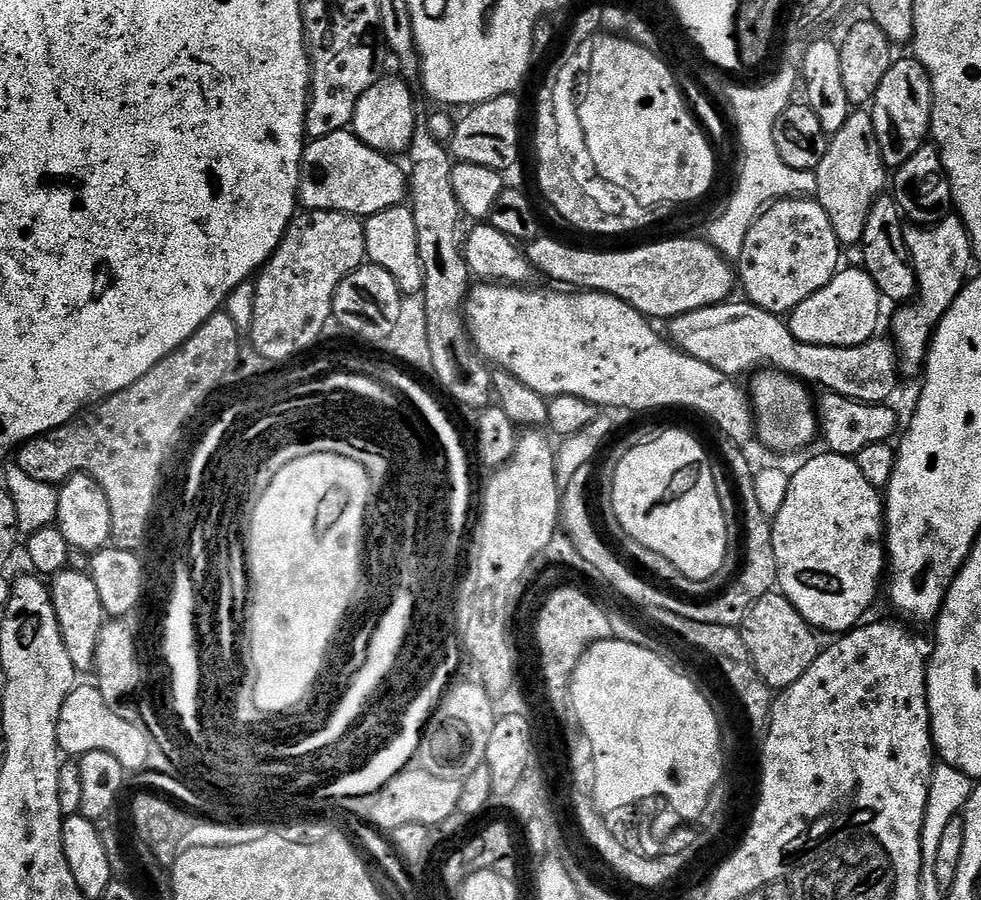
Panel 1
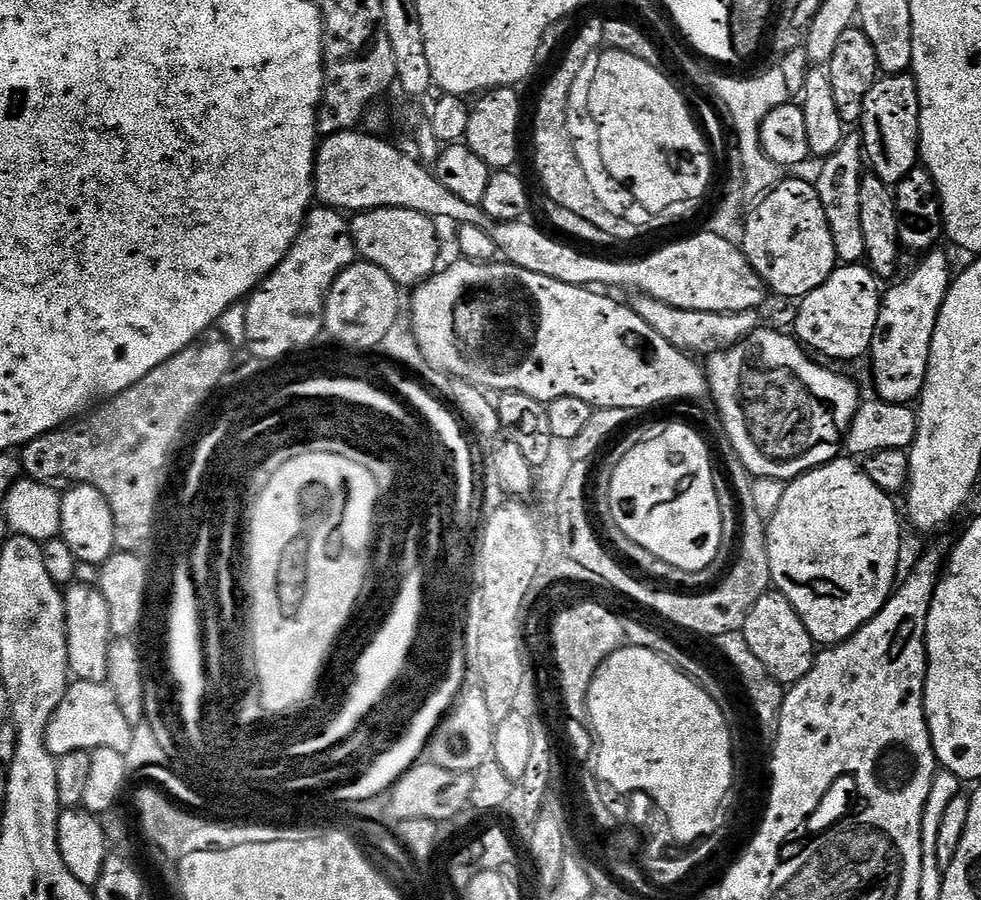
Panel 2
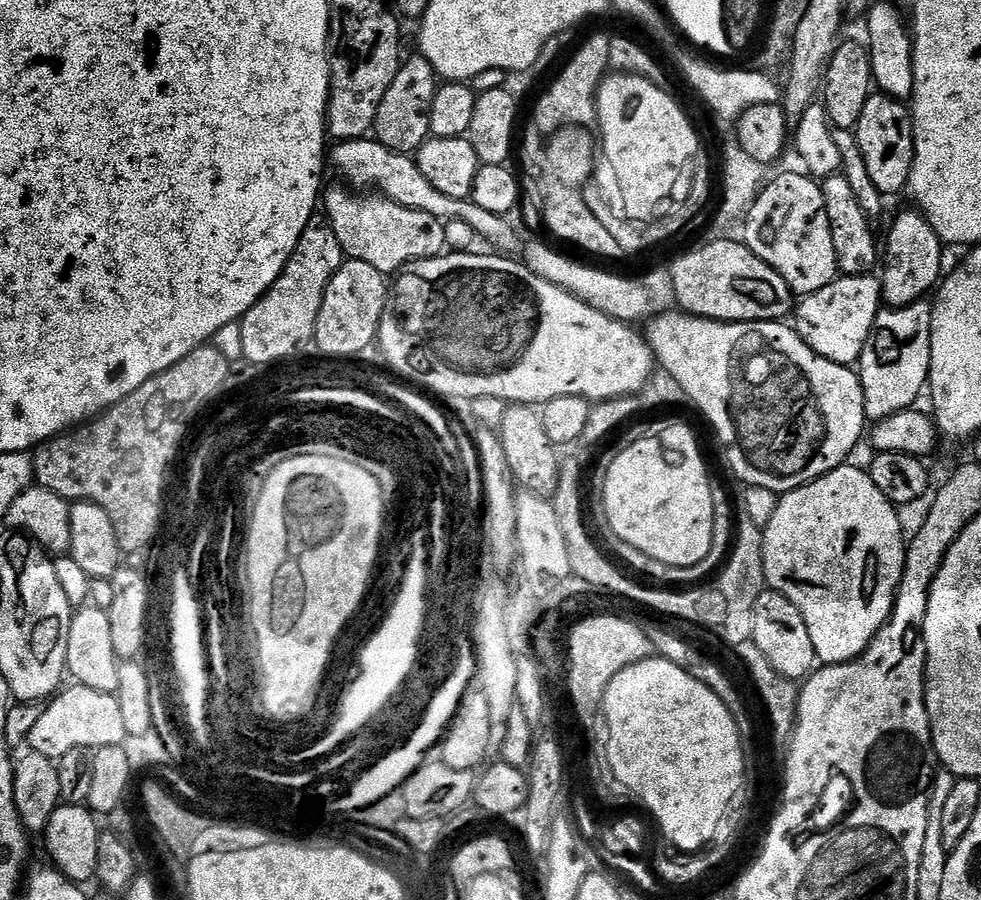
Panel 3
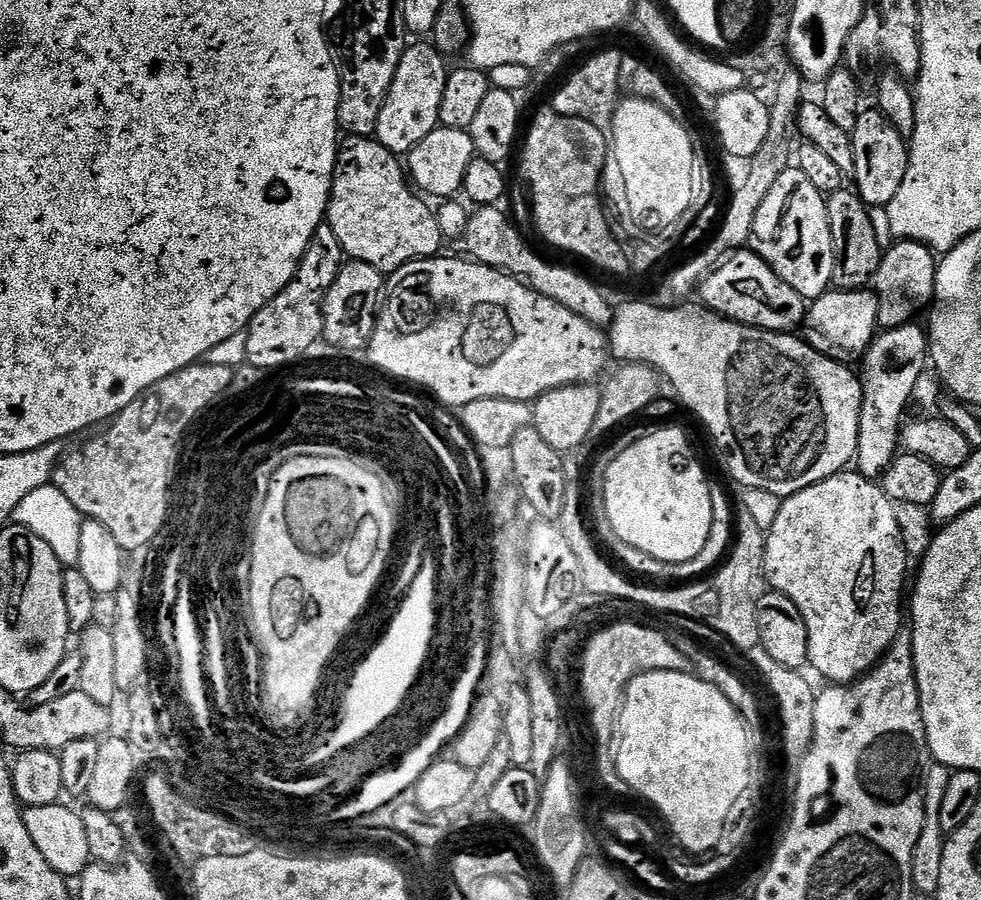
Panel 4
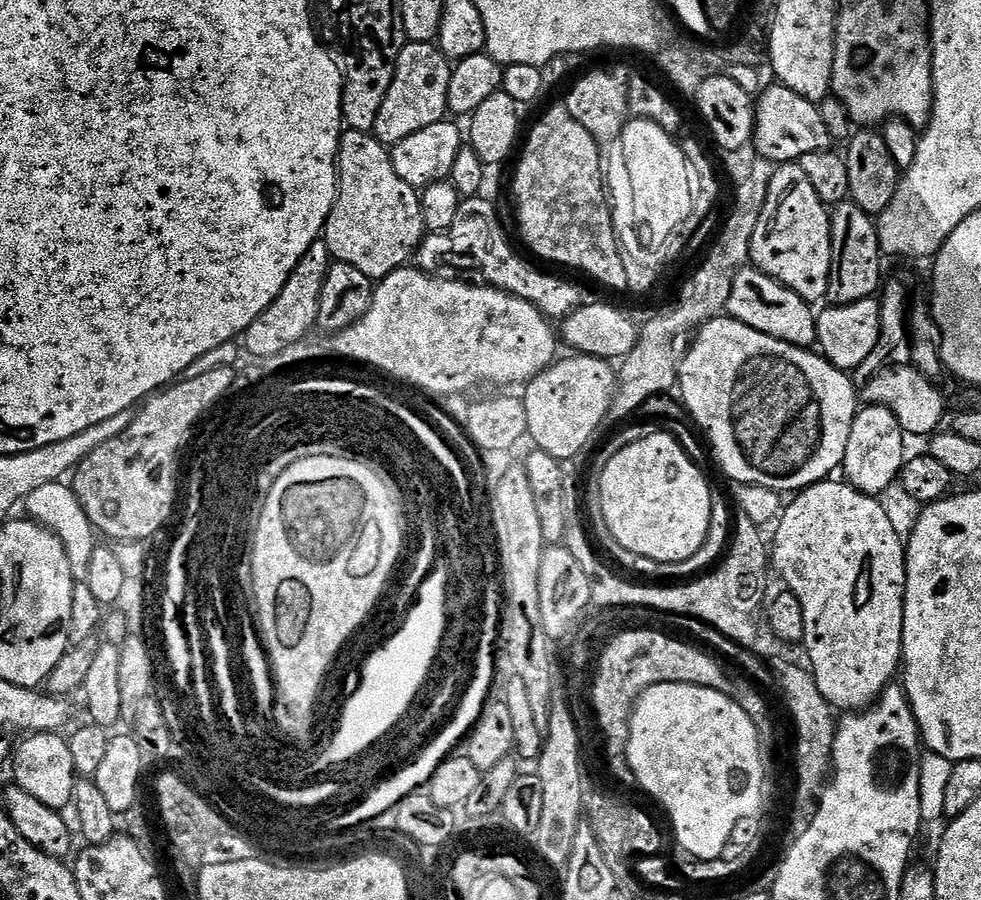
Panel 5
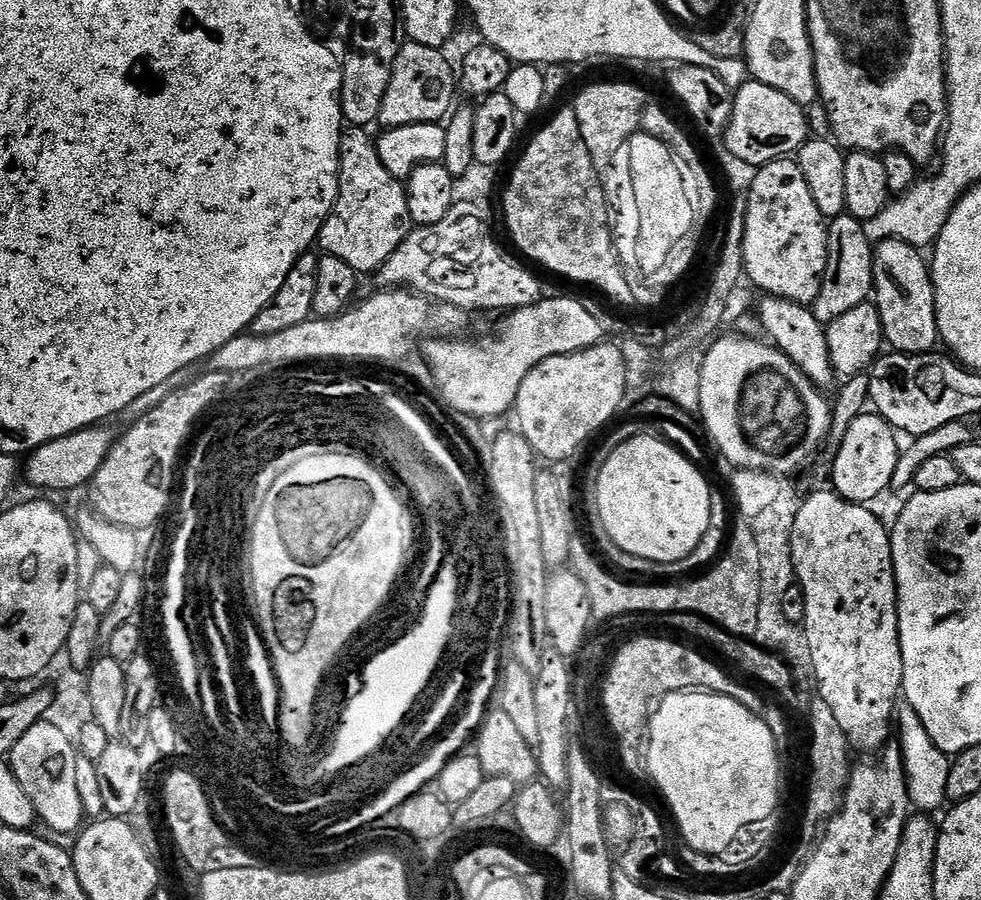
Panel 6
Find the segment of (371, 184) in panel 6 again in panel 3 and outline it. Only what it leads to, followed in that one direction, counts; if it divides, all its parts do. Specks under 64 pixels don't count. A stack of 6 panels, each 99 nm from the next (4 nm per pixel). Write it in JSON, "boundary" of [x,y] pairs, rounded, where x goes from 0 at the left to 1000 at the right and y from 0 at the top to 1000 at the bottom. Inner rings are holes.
{"boundary":[[[351,209],[340,210],[335,218],[333,214],[328,227],[334,230],[333,248],[338,250],[354,288],[374,291],[381,296],[381,300],[392,304],[404,304],[423,289],[437,289],[439,284],[448,284],[454,279],[454,246],[416,232],[388,216],[364,216]]]}

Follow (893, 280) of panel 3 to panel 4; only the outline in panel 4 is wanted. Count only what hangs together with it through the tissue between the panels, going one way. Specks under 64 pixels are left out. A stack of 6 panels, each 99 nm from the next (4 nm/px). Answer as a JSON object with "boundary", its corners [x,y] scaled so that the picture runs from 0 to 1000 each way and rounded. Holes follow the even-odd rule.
{"boundary":[[[934,267],[912,268],[910,272],[898,283],[889,314],[895,333],[894,363],[898,368],[929,359],[939,340],[945,341],[950,336],[954,322],[956,289],[953,281]]]}

